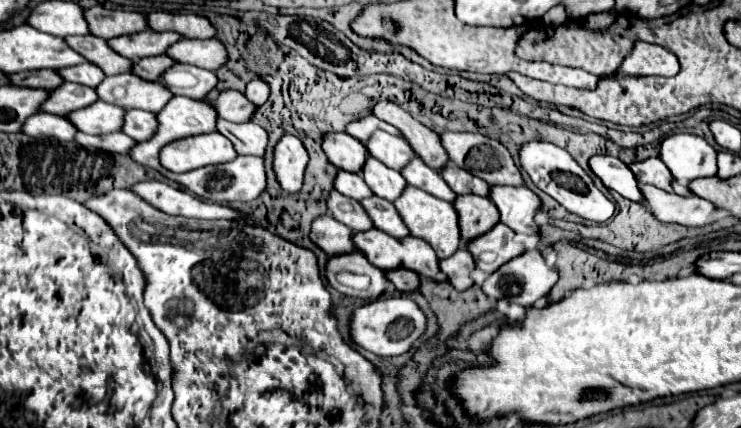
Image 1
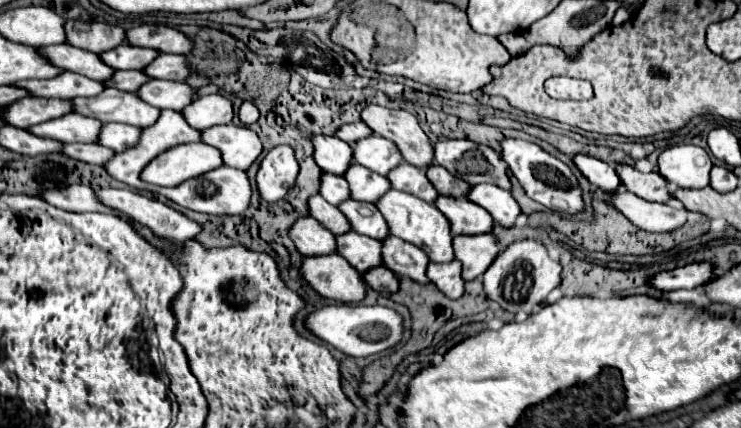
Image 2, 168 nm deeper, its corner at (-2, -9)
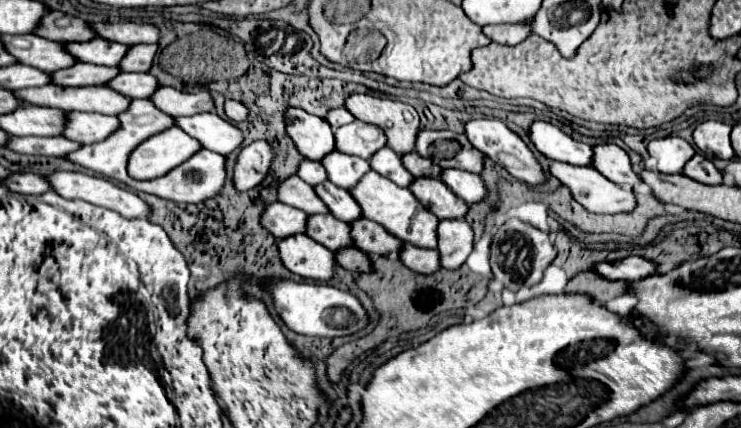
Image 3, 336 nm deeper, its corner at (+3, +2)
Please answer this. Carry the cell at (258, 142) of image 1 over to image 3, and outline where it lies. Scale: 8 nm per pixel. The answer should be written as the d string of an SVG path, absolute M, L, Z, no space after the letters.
M215 112L173 118L173 120L177 128L187 132L191 138L199 140L203 148L209 148L223 156L233 152L243 142L241 132L231 122L219 118Z

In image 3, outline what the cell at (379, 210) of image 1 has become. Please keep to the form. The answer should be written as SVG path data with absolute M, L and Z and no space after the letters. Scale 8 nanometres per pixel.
M321 182L313 190L337 220L349 222L349 220L357 220L357 216L361 216L361 208L357 208L357 202L353 200L353 196L349 196L347 190L337 188L331 182Z

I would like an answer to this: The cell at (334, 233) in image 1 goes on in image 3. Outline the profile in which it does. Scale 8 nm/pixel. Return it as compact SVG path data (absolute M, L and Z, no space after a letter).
M281 202L267 204L265 210L261 212L261 226L265 230L269 230L279 240L285 236L303 234L305 232L305 220L307 220L305 212L301 212L293 206L285 206Z

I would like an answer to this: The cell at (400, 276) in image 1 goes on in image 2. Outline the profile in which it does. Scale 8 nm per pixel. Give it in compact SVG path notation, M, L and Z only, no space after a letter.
M374 267L364 275L366 283L380 293L396 293L400 289L400 279L388 267Z

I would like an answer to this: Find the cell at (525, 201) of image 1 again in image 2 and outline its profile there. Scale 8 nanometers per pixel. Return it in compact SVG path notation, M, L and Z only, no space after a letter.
M478 185L470 189L470 195L466 195L470 201L474 201L476 205L484 207L492 219L502 225L504 229L514 227L518 215L522 213L518 201L512 197L510 191L504 191L500 187L494 185Z

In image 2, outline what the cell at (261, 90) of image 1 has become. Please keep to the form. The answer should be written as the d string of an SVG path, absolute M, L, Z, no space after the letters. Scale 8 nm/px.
M244 101L242 107L240 107L240 111L238 111L238 117L240 117L240 121L244 125L252 125L254 121L258 121L260 111L258 111L258 107L252 101Z

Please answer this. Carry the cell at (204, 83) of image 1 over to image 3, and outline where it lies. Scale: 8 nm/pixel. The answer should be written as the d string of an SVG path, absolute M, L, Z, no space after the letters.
M119 72L119 76L111 78L105 86L109 86L115 92L121 92L123 96L131 96L131 98L149 98L149 92L153 92L153 88L157 88L157 78L153 78L151 74L127 74L127 72Z

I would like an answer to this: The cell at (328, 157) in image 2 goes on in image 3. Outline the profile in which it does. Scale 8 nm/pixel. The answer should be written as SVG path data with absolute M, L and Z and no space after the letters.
M301 108L285 110L285 130L297 152L307 160L321 160L333 150L333 132L327 120Z

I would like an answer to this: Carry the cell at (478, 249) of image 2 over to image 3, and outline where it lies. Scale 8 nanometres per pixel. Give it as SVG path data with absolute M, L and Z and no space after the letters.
M441 220L437 226L441 268L459 268L473 250L473 230L465 220Z

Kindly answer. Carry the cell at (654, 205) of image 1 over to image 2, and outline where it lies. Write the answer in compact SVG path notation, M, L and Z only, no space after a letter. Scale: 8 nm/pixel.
M618 191L618 195L606 195L606 199L618 207L634 225L652 233L666 233L682 227L686 223L688 211L684 207L674 207L666 203L644 201L638 195L626 191Z

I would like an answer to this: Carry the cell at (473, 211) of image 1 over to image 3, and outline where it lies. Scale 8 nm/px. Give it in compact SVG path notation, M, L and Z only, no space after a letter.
M427 176L415 178L413 184L409 184L409 190L439 220L463 218L467 214L467 204L461 198L453 196L453 192L449 192L449 188L445 188L445 184L441 184L439 178L427 178Z

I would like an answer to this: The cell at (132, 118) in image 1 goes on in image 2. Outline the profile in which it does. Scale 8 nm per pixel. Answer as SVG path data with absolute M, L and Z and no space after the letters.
M106 123L102 125L100 131L100 145L110 147L114 151L126 151L134 145L138 145L142 129L134 127L134 125L126 125L126 123Z

